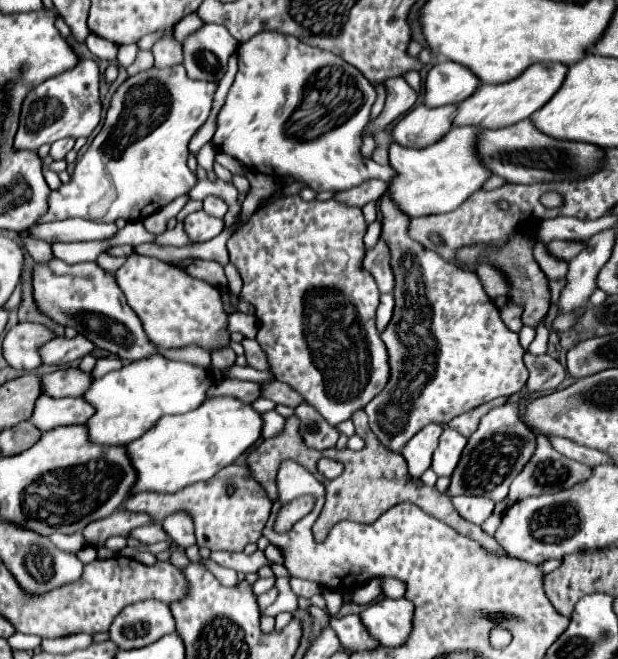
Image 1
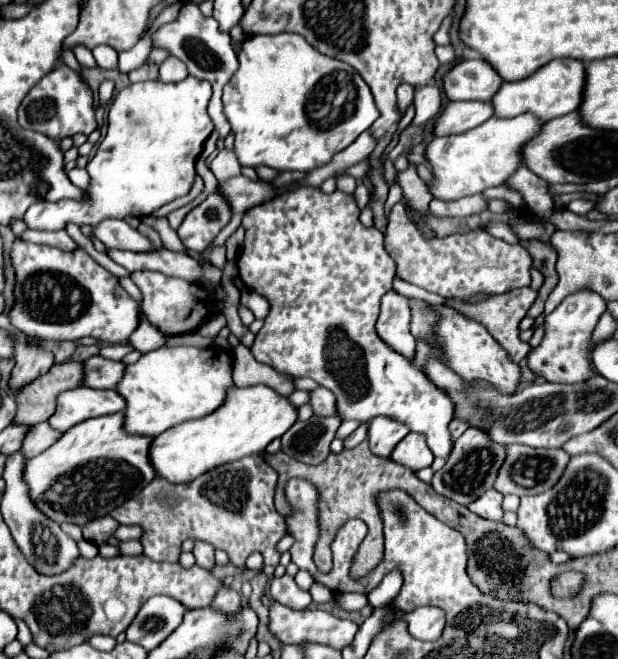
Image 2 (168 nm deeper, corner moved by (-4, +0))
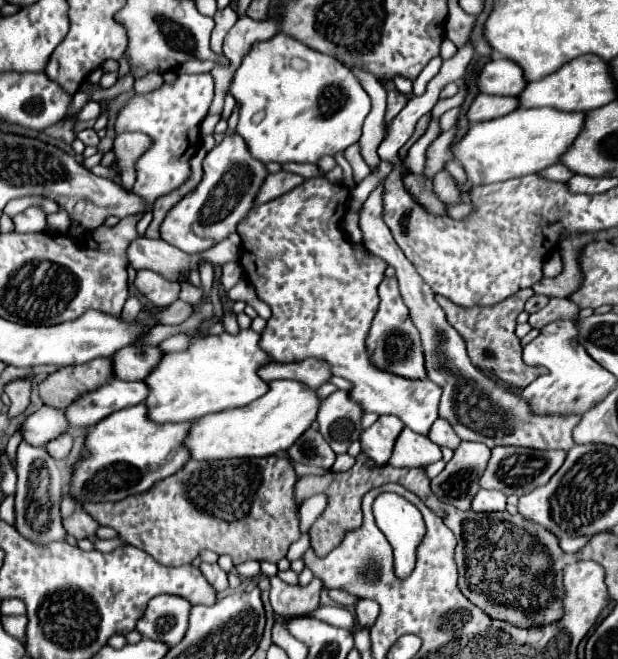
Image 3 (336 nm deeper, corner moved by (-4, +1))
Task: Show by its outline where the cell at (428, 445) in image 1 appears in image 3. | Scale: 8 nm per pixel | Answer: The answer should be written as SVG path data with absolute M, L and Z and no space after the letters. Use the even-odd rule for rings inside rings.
M403 429L395 441L389 465L399 468L425 467L441 459L441 449L425 435L417 435L411 429Z

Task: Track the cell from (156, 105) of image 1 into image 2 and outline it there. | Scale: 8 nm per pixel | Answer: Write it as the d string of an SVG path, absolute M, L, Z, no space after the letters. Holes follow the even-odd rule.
M195 76L169 84L161 80L139 82L121 90L109 110L107 136L87 164L91 176L87 188L89 200L37 202L23 216L27 228L61 230L67 222L95 226L105 218L125 218L127 214L145 216L185 196L197 176L195 162L213 132L213 122L207 114L209 100L211 84Z

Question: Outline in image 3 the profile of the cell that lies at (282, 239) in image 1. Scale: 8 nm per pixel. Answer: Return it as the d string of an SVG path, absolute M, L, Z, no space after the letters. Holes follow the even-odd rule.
M325 177L305 179L297 191L289 191L289 195L281 195L269 203L253 207L249 215L237 225L237 233L243 239L245 251L241 255L245 277L273 311L267 327L261 333L261 349L265 349L271 361L279 363L295 363L307 357L329 363L333 375L351 381L353 387L349 389L349 397L357 401L365 413L395 415L409 429L427 435L433 421L439 417L437 411L441 387L437 387L437 383L431 379L401 379L399 375L377 371L377 367L369 363L369 355L365 355L365 335L369 333L369 323L377 313L377 287L385 277L387 263L377 259L377 255L369 255L361 243L351 243L345 237L341 219L345 215L347 197L349 191L345 185L333 185Z

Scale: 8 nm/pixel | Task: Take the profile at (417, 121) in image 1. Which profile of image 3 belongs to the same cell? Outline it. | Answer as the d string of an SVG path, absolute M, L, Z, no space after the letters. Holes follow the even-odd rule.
M477 95L467 111L469 123L477 121L491 121L499 115L507 115L517 109L517 97L497 97L497 95Z

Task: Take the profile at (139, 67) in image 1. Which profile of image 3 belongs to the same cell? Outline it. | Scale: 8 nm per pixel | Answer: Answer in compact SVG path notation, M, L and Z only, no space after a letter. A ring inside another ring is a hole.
M147 73L145 77L139 77L135 81L135 93L147 93L157 89L163 83L163 75L161 73Z

